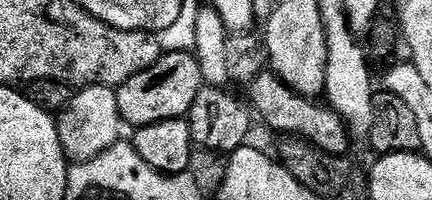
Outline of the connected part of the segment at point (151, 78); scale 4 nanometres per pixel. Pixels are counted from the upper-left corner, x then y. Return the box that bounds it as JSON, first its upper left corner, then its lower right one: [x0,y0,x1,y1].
[116,51,205,129]

